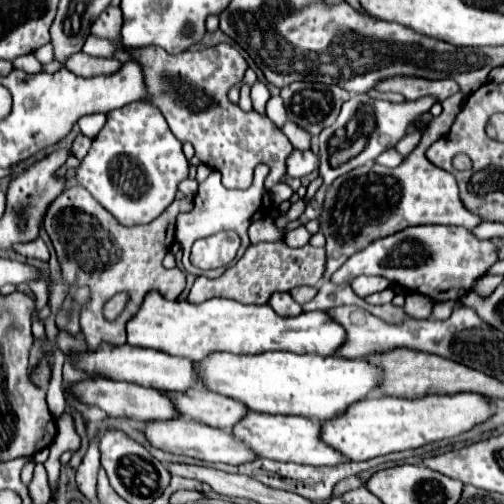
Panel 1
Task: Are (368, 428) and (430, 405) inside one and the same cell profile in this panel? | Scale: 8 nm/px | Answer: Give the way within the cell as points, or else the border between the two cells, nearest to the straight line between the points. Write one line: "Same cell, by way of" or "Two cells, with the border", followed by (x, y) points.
Same cell, by way of (381, 420)

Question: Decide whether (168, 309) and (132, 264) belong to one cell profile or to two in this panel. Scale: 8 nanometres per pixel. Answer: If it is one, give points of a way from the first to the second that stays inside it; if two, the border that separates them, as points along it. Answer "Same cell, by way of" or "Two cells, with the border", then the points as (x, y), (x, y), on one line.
Two cells, with the border (126, 343), (127, 322), (139, 310), (148, 291), (158, 290), (169, 300), (177, 299)

